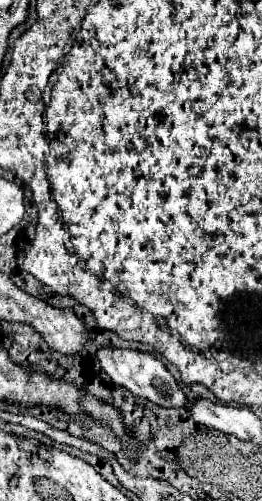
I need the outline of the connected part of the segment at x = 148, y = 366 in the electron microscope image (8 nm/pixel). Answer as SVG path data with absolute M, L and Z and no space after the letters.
M98 348L96 358L98 358L100 366L104 368L104 372L116 384L128 388L136 396L146 398L158 406L164 406L164 408L184 406L184 402L186 402L184 390L178 386L178 382L168 372L168 368L162 364L162 360L158 360L154 354L142 352L142 350L132 350L132 348Z

